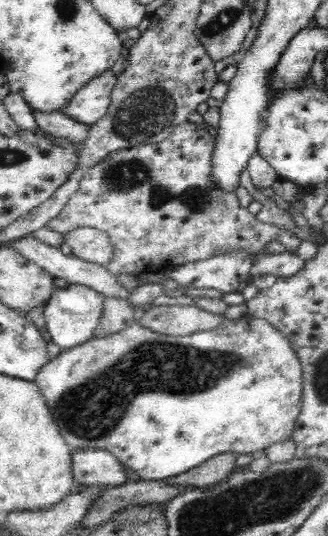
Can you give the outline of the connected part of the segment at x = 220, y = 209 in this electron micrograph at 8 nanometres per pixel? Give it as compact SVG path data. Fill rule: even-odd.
M184 122L176 126L172 133L160 143L147 143L114 151L93 164L81 177L72 197L57 217L46 222L43 227L61 233L63 236L78 227L92 227L104 231L112 240L114 256L105 269L108 273L148 274L158 273L172 266L202 261L210 257L220 257L228 253L253 255L262 251L270 241L278 241L286 249L295 253L301 239L291 231L264 223L248 212L238 201L238 195L223 193L209 177L212 170L212 153L216 140L210 136L207 124Z

